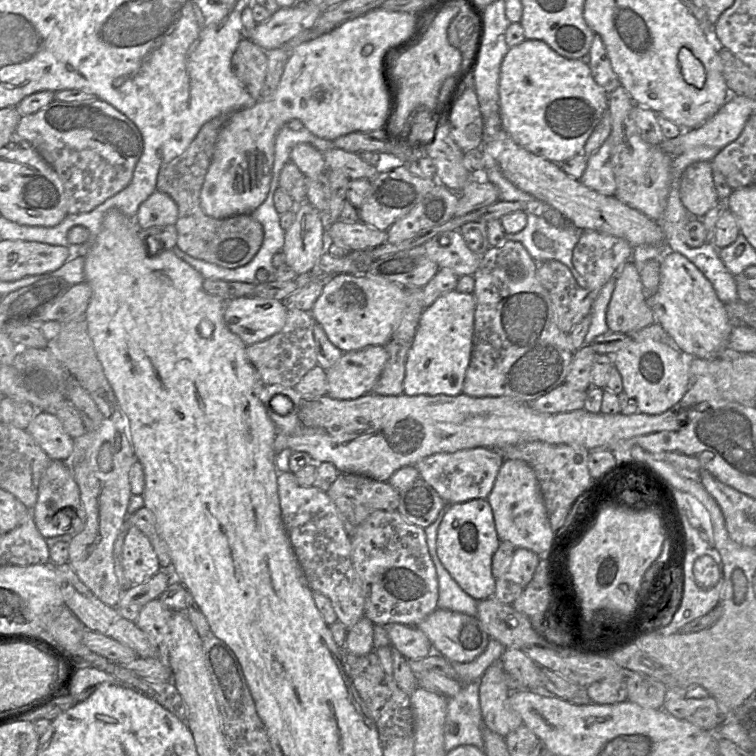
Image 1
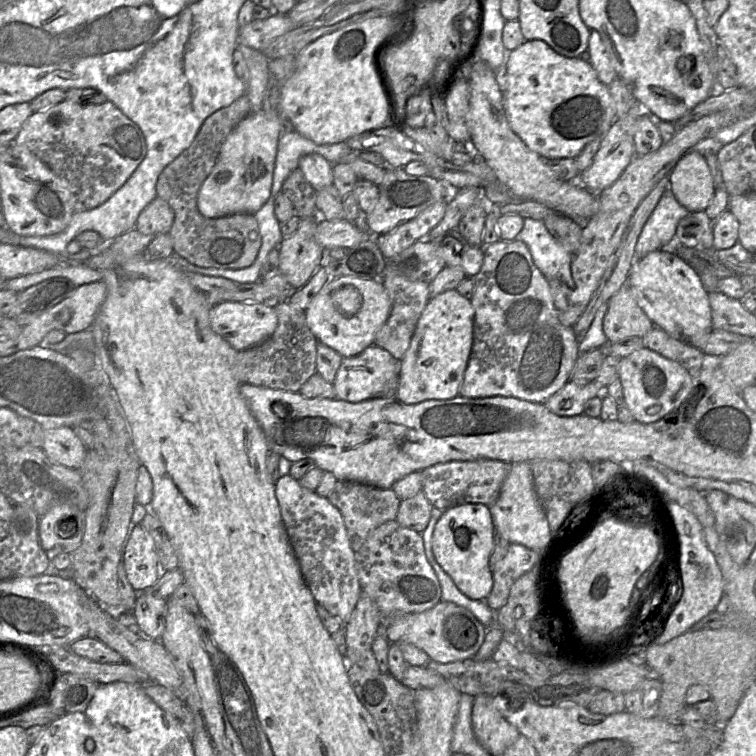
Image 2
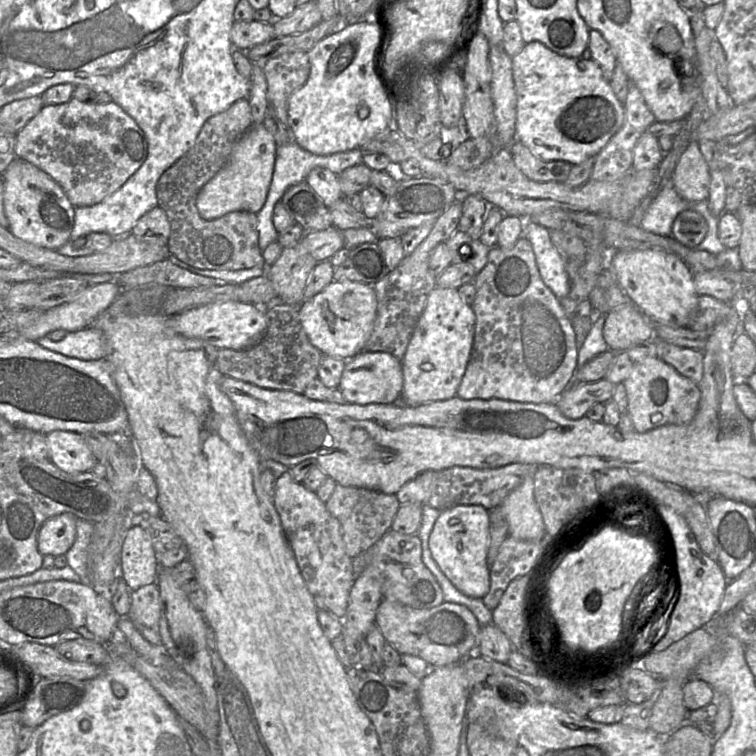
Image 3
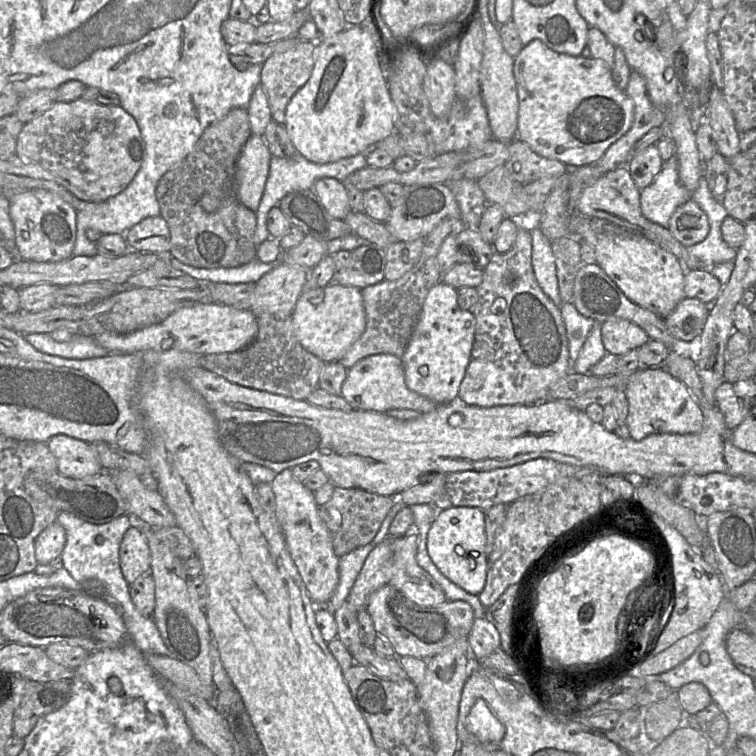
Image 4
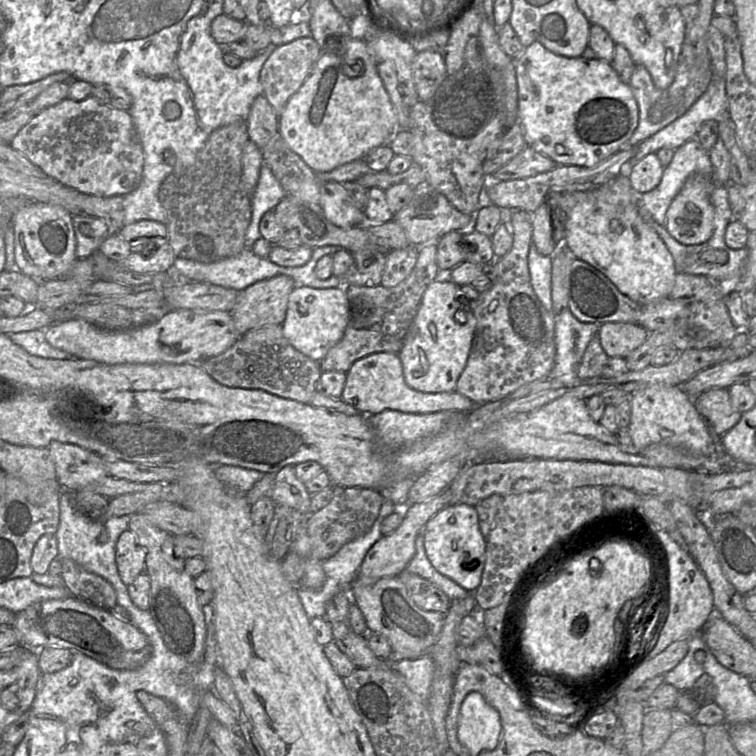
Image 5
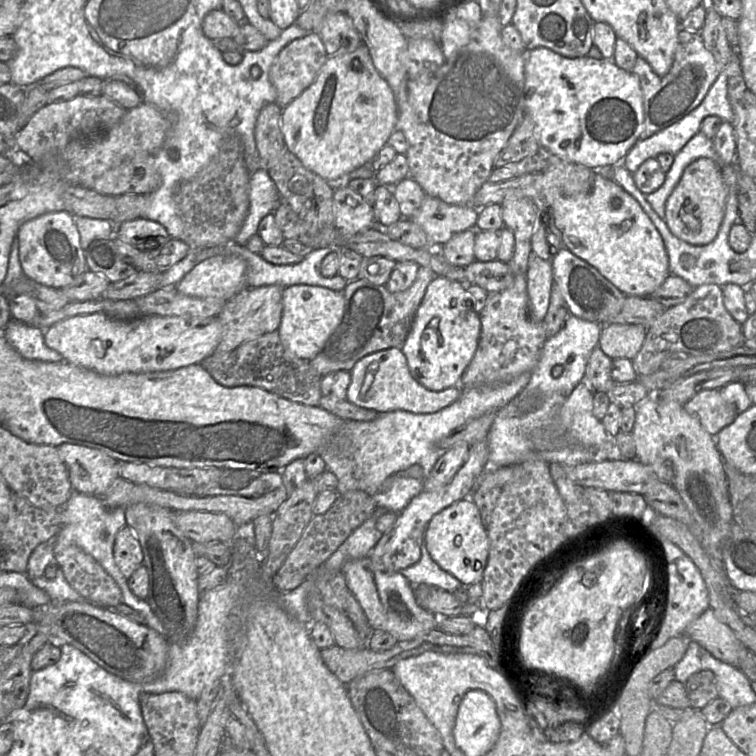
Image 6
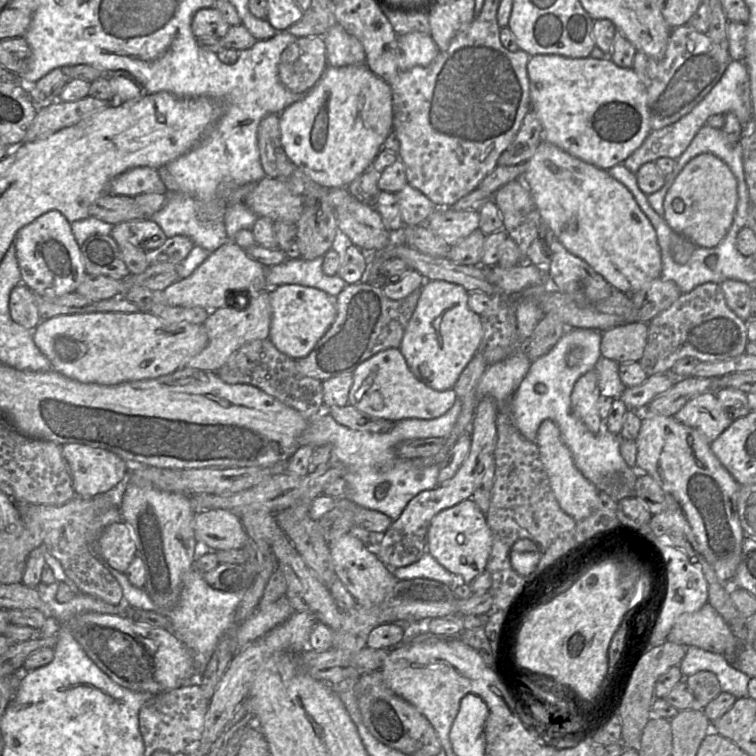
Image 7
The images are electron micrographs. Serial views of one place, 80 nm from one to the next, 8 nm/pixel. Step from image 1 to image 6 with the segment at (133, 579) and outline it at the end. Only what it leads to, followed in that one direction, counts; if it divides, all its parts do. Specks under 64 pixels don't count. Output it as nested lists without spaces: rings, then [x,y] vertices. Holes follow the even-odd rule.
[[[124,526],[116,534],[113,557],[119,571],[126,579],[143,565],[143,551],[140,543],[128,526]]]

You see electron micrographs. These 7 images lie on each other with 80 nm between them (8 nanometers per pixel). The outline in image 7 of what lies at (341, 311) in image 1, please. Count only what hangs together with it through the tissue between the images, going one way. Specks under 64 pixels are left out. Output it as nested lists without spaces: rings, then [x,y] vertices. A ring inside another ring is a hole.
[[[298,284],[269,288],[272,319],[268,339],[284,355],[294,360],[306,357],[334,322],[337,307],[324,291]]]

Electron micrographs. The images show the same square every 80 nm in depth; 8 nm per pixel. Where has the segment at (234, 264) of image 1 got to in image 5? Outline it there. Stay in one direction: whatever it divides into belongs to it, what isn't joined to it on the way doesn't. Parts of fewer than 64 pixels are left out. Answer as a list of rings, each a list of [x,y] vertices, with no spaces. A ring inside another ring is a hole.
[[[246,120],[221,126],[210,133],[191,166],[170,174],[162,182],[159,201],[167,214],[168,243],[176,257],[212,263],[245,248],[252,205],[243,190],[241,159],[248,140]]]

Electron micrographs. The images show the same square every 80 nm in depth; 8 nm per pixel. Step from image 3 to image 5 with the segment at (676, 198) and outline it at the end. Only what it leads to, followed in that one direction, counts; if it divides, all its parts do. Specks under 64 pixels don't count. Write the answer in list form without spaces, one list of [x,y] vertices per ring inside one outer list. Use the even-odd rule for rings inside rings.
[[[693,138],[675,150],[671,162],[663,169],[658,186],[639,195],[642,206],[658,224],[664,226],[666,211],[672,200],[688,177],[699,171],[712,178],[713,166],[709,152],[702,147],[697,138]]]

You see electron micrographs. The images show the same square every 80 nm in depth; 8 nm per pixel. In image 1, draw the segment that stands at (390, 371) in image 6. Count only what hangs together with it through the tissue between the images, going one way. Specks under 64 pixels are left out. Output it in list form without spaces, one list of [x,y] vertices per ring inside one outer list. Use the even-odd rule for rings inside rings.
[[[379,345],[343,353],[329,370],[325,370],[327,395],[338,400],[349,400],[372,393],[387,360],[387,350]]]

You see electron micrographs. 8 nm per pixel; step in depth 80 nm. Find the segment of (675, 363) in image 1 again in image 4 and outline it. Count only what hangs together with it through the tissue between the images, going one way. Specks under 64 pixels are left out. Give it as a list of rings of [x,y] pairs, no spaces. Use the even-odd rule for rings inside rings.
[[[649,367],[630,375],[625,388],[628,400],[626,424],[630,437],[641,441],[651,434],[696,434],[703,428],[701,408],[688,388],[664,368]]]

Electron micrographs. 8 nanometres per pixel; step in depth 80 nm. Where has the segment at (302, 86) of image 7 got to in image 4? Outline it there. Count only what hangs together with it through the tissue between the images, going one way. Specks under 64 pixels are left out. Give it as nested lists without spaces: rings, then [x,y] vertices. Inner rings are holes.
[[[302,40],[286,51],[273,54],[261,65],[260,83],[267,94],[273,121],[284,124],[288,102],[311,76],[315,47],[315,42]]]

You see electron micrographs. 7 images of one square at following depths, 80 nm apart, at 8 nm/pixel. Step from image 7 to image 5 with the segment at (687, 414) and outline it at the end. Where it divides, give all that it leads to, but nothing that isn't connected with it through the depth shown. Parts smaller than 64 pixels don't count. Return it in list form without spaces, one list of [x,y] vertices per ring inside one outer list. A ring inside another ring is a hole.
[[[712,388],[702,392],[693,399],[694,406],[698,413],[704,418],[712,435],[721,437],[741,419],[742,413],[735,410],[730,402],[728,388]]]

